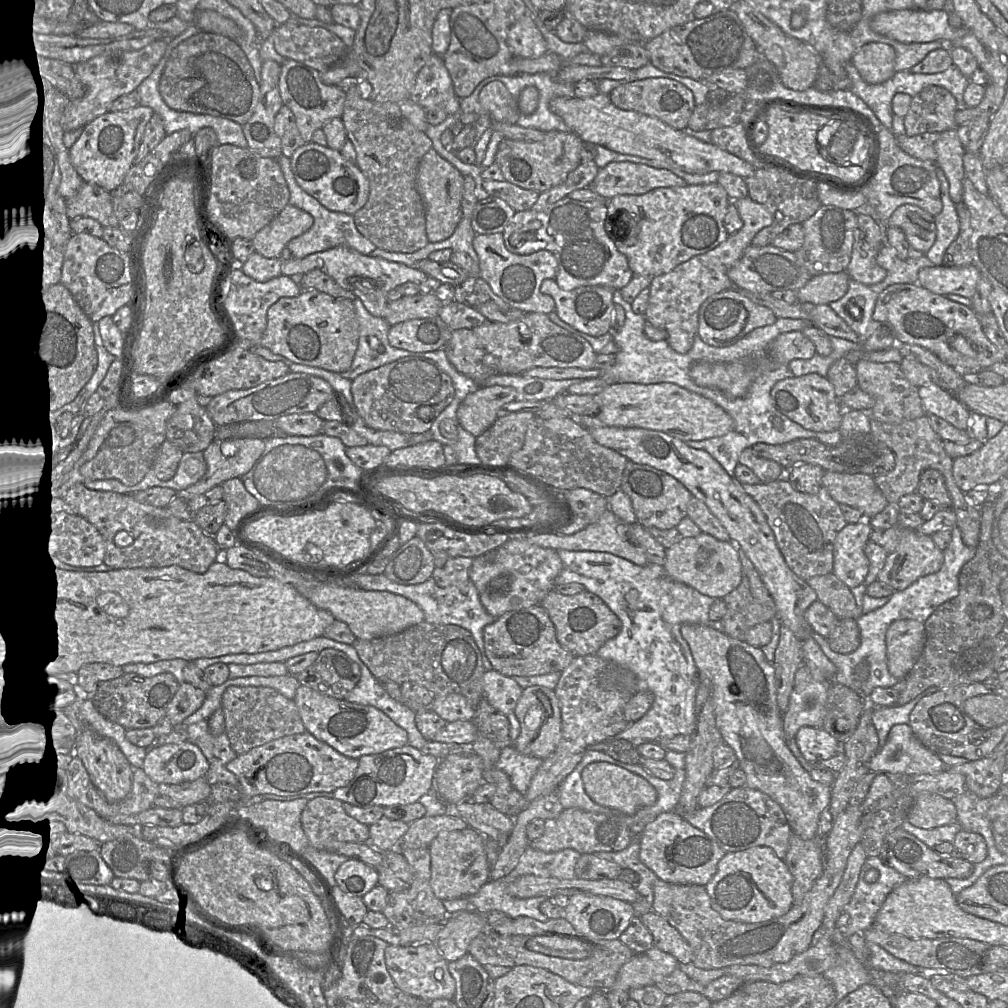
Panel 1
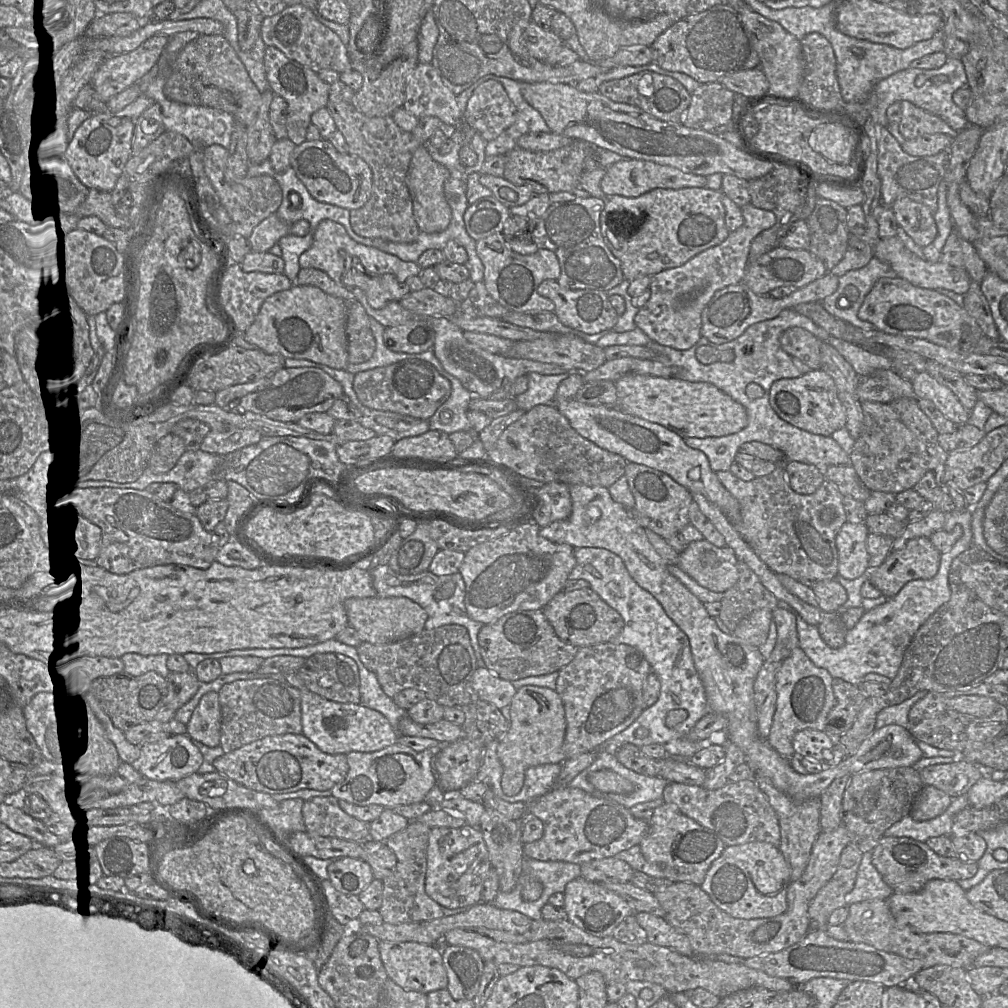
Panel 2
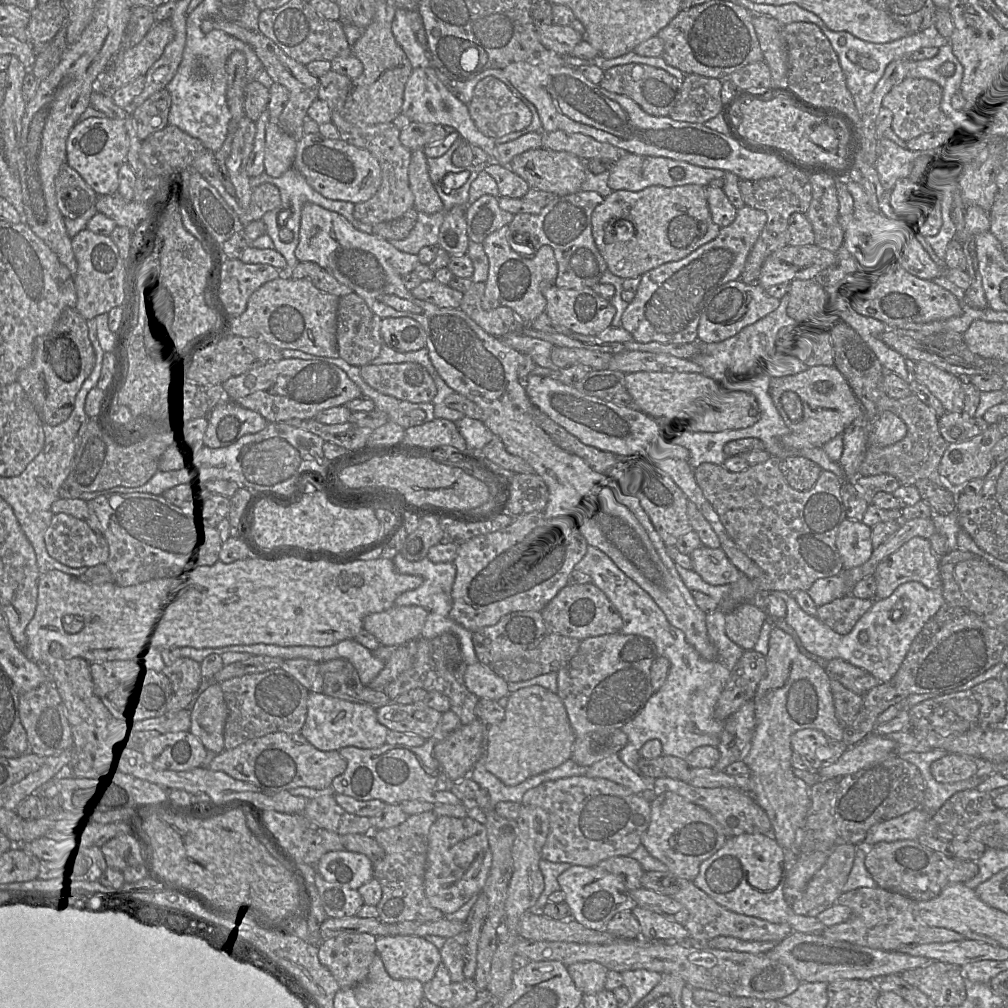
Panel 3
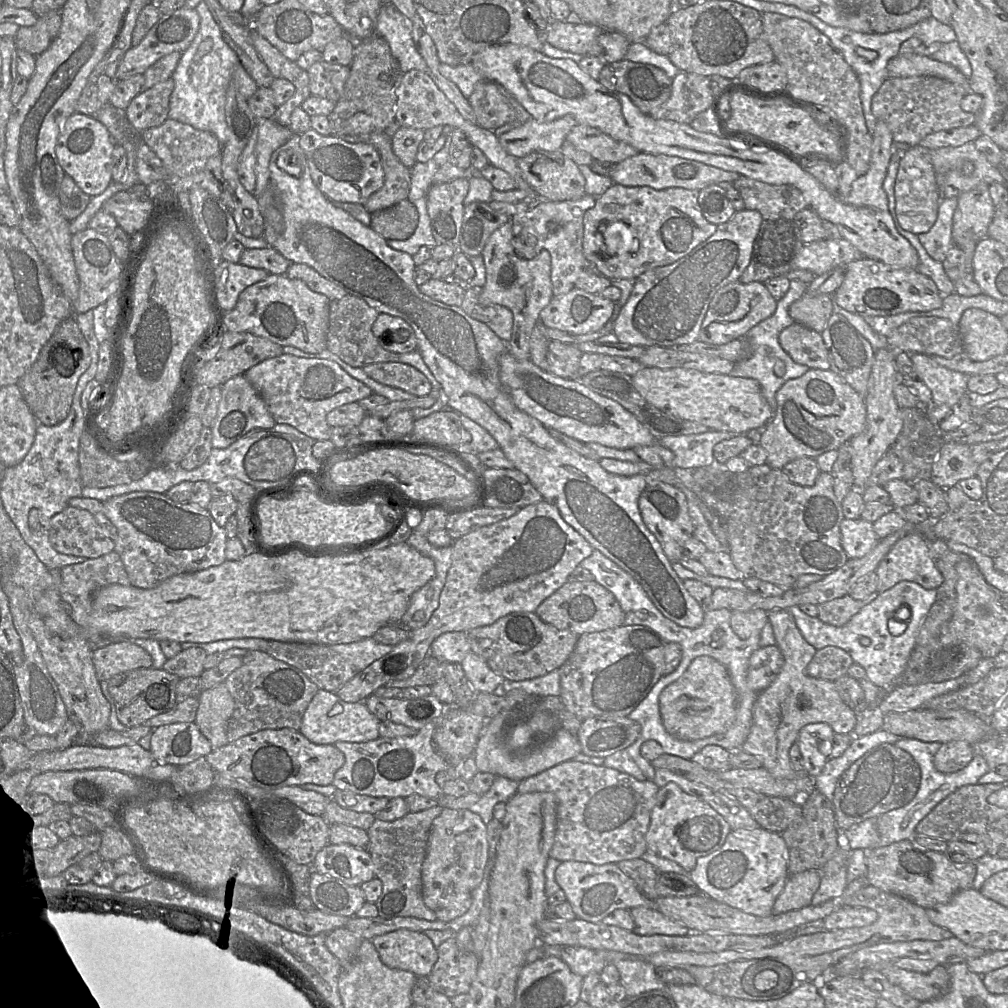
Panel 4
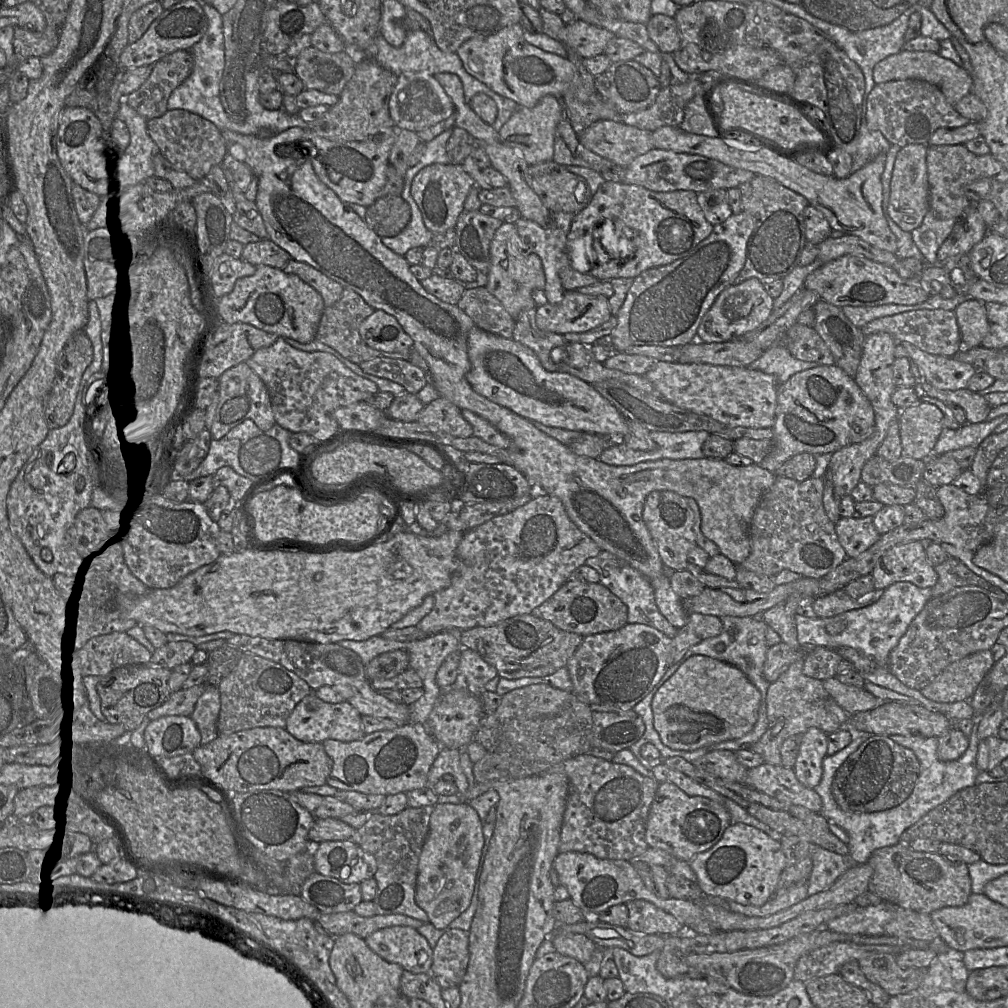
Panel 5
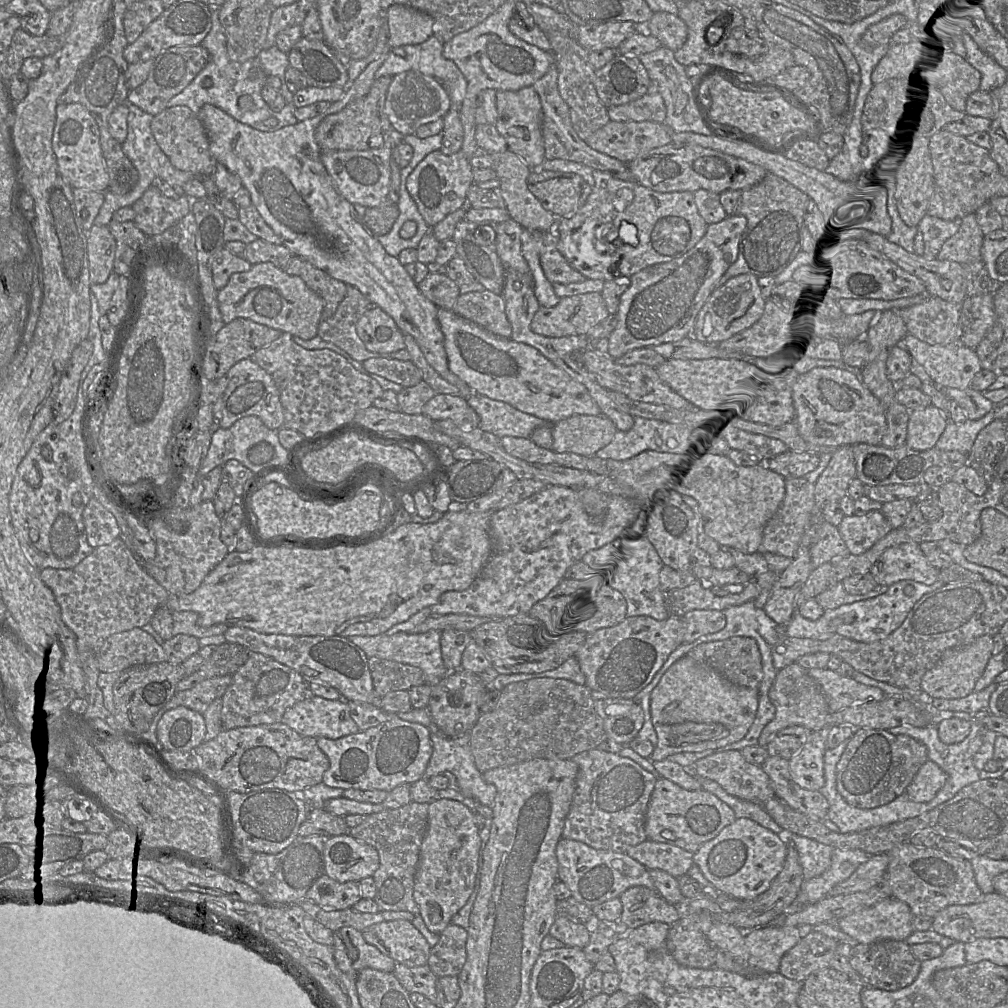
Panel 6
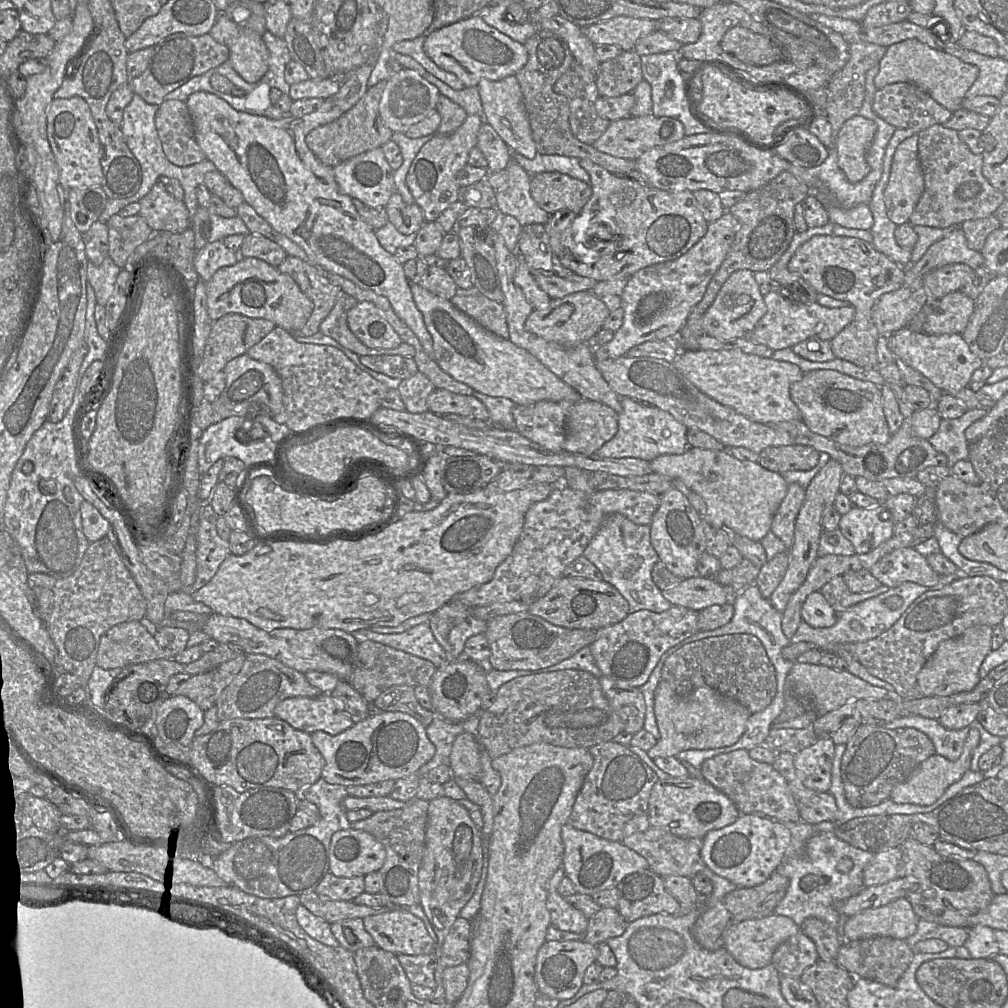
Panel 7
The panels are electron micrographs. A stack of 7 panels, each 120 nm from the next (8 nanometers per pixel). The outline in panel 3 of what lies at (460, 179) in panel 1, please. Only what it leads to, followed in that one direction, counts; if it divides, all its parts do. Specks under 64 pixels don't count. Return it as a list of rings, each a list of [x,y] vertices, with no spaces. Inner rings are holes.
[[[423,149],[411,151],[408,177],[414,195],[414,208],[418,212],[434,214],[444,207],[431,181],[427,159]]]

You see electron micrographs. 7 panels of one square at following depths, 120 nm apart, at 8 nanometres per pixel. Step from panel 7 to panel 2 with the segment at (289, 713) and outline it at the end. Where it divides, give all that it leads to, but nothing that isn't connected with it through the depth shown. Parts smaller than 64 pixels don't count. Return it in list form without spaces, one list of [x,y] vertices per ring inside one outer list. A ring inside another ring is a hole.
[[[309,689],[300,691],[302,733],[322,752],[331,755],[376,752],[397,743],[398,732],[380,712],[361,704],[334,702]]]

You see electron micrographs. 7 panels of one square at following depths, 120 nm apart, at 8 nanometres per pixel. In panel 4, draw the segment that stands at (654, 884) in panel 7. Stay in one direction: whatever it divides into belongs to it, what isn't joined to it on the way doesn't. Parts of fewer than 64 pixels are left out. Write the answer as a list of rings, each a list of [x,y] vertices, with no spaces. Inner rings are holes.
[[[634,907],[629,910],[633,920],[633,932],[638,935],[675,935],[682,936],[690,932],[685,925],[665,916],[660,911],[646,907]]]

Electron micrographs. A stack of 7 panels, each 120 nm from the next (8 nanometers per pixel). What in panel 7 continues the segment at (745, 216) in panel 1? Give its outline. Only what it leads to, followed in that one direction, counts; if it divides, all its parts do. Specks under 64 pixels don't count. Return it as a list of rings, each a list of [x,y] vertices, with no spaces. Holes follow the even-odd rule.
[[[726,211],[719,219],[708,224],[706,234],[685,254],[673,261],[645,267],[631,275],[622,294],[623,324],[610,342],[594,349],[595,361],[625,356],[632,347],[647,341],[675,340],[692,309],[702,300],[709,282],[729,252],[737,231],[738,220]]]

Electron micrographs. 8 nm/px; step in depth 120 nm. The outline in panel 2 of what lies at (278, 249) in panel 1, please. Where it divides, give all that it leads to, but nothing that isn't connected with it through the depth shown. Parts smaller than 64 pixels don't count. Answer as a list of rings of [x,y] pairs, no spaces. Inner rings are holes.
[[[271,214],[260,222],[248,238],[251,250],[268,252],[284,236],[304,236],[309,231],[309,223],[302,219],[293,224],[287,224],[277,215]]]

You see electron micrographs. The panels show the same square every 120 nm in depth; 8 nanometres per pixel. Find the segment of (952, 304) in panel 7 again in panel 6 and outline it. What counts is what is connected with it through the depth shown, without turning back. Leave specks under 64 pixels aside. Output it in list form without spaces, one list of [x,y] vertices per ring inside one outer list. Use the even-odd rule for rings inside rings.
[[[993,293],[966,297],[960,312],[962,334],[958,342],[975,350],[995,322]]]

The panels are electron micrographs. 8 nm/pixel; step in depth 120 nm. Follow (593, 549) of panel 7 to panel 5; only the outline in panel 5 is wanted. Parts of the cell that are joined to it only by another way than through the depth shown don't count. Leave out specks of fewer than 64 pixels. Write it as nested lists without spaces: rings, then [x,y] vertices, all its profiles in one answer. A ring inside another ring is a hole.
[[[601,550],[597,556],[588,558],[585,564],[595,569],[600,576],[600,583],[626,604],[628,608],[628,623],[646,624],[663,632],[670,638],[676,636],[678,629],[673,627],[661,614],[656,605],[651,584],[638,570],[614,554],[604,550]]]

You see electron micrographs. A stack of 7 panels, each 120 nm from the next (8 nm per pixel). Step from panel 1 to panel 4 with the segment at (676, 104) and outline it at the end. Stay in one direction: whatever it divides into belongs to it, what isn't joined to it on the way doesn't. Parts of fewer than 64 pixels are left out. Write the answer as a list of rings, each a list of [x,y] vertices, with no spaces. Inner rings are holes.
[[[623,59],[605,64],[600,72],[598,82],[611,92],[628,96],[643,114],[650,115],[651,112],[669,99],[673,79],[668,77],[663,70],[653,65]]]

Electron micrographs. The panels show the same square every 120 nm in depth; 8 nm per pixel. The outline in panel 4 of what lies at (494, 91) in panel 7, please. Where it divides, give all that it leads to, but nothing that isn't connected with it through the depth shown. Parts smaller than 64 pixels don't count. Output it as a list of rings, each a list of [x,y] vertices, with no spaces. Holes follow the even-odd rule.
[[[563,116],[550,122],[539,122],[532,118],[503,133],[498,139],[506,152],[517,158],[531,152],[557,152],[576,124],[572,116]]]

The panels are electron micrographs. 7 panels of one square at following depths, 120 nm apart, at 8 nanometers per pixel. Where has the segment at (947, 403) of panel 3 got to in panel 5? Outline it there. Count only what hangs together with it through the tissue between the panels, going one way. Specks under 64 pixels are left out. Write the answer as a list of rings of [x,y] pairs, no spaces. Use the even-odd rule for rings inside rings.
[[[908,342],[902,345],[918,367],[921,379],[937,389],[956,391],[967,388],[968,381],[978,371],[976,366],[954,357],[930,354]]]

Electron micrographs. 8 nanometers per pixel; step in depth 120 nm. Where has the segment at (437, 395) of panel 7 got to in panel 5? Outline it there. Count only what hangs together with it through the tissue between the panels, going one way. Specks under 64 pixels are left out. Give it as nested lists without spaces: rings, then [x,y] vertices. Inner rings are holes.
[[[441,396],[425,405],[416,421],[432,425],[455,437],[473,435],[473,428],[463,417],[461,409]]]

